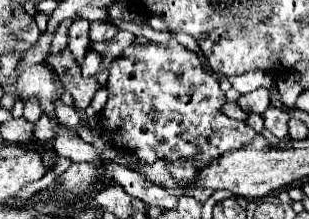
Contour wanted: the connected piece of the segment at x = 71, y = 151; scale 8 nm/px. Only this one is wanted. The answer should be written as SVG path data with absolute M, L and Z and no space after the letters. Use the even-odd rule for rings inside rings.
M59 128L55 134L55 142L53 148L59 156L63 158L71 158L75 162L95 162L101 164L103 160L99 158L99 150L95 150L93 146L85 144L75 132L67 130L67 128Z

